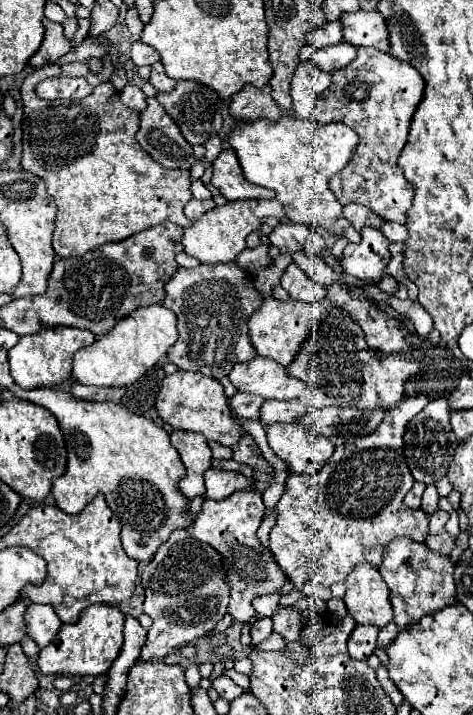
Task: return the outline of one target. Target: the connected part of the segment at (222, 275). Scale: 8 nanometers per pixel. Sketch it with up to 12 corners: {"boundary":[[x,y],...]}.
{"boundary":[[235,261],[179,267],[163,305],[167,359],[221,379],[257,351],[263,303]]}

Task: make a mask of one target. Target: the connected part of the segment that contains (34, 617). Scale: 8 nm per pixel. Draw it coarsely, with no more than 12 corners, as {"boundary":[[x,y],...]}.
{"boundary":[[29,603],[27,635],[49,645],[61,619],[49,605]]}

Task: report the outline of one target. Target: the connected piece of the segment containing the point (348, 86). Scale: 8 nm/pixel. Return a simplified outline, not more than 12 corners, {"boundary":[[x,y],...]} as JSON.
{"boundary":[[359,47],[311,121],[359,135],[329,179],[341,205],[405,223],[415,189],[397,159],[423,77]]}

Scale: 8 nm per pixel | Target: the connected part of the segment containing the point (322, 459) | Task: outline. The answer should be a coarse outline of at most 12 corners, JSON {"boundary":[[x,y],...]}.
{"boundary":[[303,423],[265,427],[275,455],[295,473],[317,473],[333,443]]}

